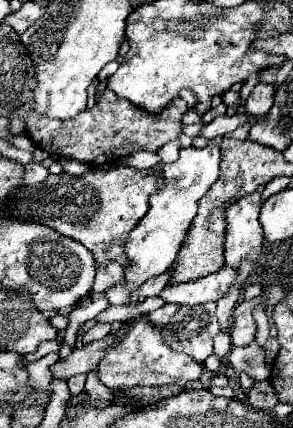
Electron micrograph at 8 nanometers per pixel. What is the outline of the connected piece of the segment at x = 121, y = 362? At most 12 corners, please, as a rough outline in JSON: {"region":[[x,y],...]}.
{"region":[[137,316],[99,364],[111,390],[199,380],[203,364],[173,352]]}

